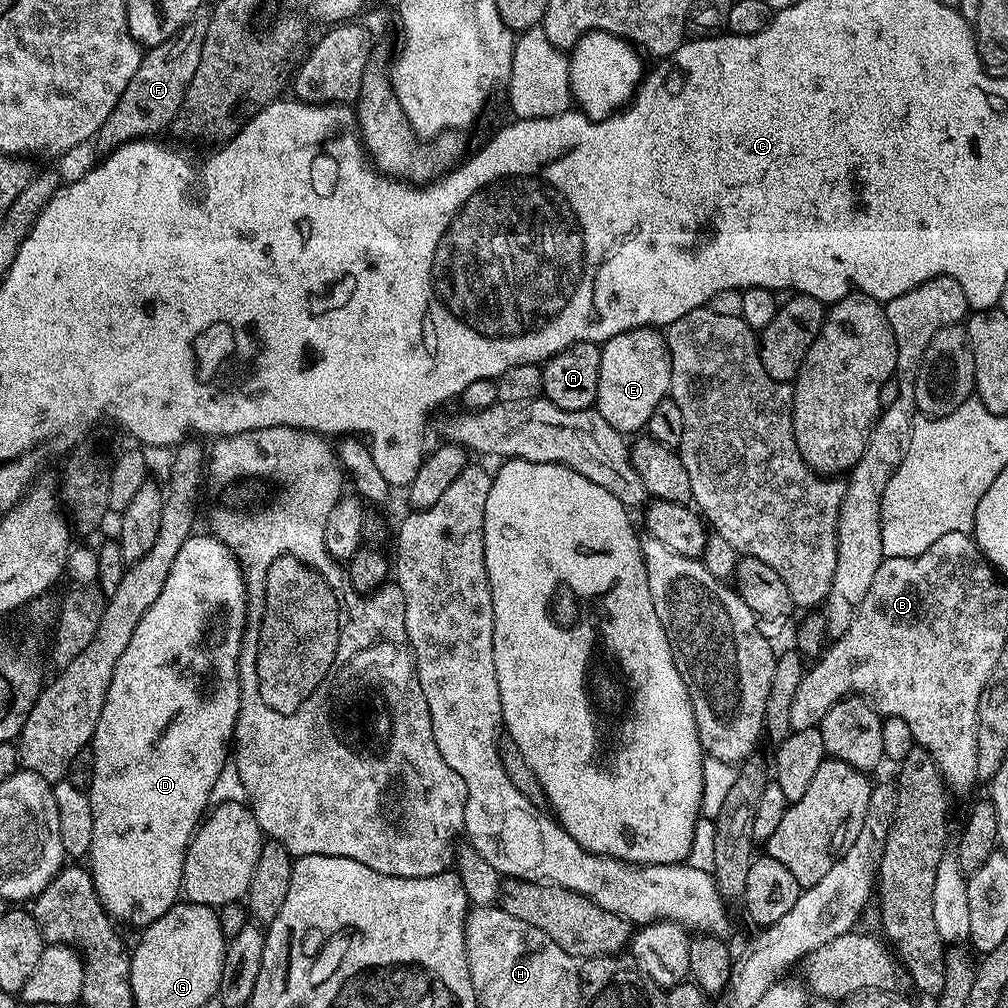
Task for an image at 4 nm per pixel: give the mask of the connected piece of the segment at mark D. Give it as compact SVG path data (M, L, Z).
M190 535L170 566L169 577L166 578L162 592L146 610L145 616L134 630L130 644L118 658L113 678L110 679L110 688L106 693L105 705L102 706L101 718L90 743L94 754L94 782L86 791L90 806L94 810L94 842L90 842L86 860L90 865L100 905L113 921L125 920L128 924L137 924L137 929L143 930L158 918L162 918L162 914L166 914L166 910L173 908L181 899L182 866L188 843L209 811L214 782L217 781L223 764L230 759L230 749L234 744L236 719L240 710L240 650L244 647L244 630L247 626L248 591L244 585L244 569L240 567L240 561L232 553L232 549L220 541L219 536Z

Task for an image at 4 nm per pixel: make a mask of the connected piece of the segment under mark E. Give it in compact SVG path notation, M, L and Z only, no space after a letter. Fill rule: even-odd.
M635 328L604 341L600 349L598 394L596 411L625 434L647 429L654 406L669 395L671 354L668 352L665 333L654 328Z

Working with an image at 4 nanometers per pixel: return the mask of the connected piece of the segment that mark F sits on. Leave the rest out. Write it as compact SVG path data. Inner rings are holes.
M193 18L166 42L147 49L140 57L138 74L130 78L130 86L122 90L122 98L118 98L118 106L110 112L110 118L97 130L94 145L100 154L107 154L113 148L121 148L132 140L155 137L164 127L175 121L184 105L184 95L190 86L190 78L194 78L194 70L198 70L198 58L202 58L202 42L206 38L208 20Z

